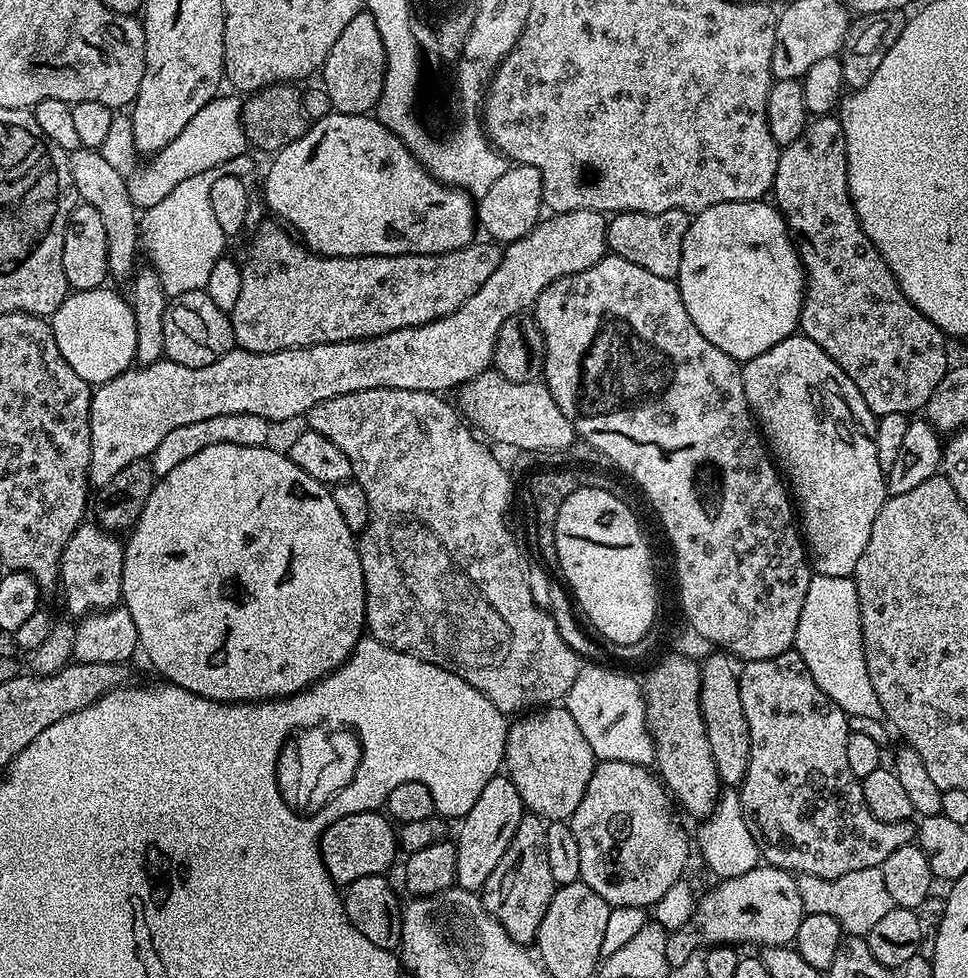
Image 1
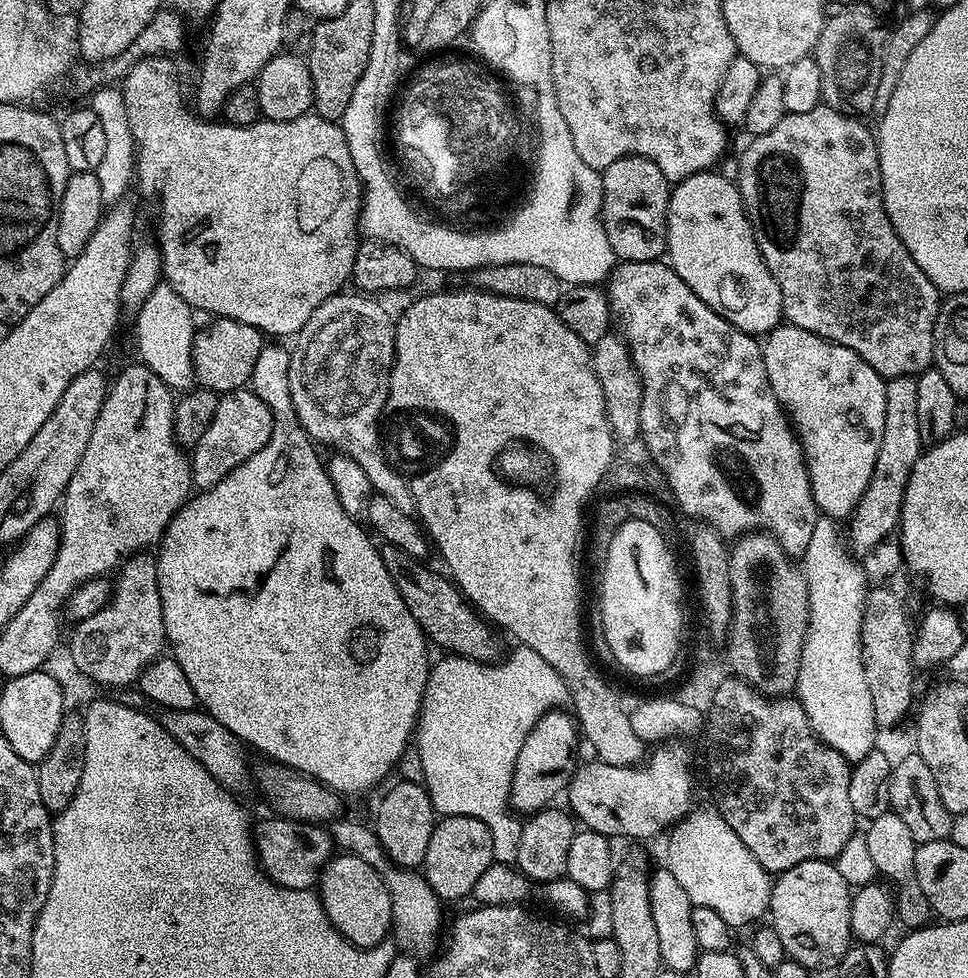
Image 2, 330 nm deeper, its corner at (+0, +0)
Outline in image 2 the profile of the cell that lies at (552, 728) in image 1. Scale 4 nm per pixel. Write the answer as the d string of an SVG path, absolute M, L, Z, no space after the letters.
M680 742L661 743L657 747L660 749L639 766L581 763L566 789L567 807L587 831L609 838L629 836L632 840L648 840L663 828L671 829L688 815L688 791L692 788L688 752L676 743Z

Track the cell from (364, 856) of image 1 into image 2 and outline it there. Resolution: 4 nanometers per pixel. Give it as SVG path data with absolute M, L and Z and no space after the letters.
M275 819L264 820L254 828L256 859L260 862L260 871L279 888L311 889L334 855L331 831L303 820Z

